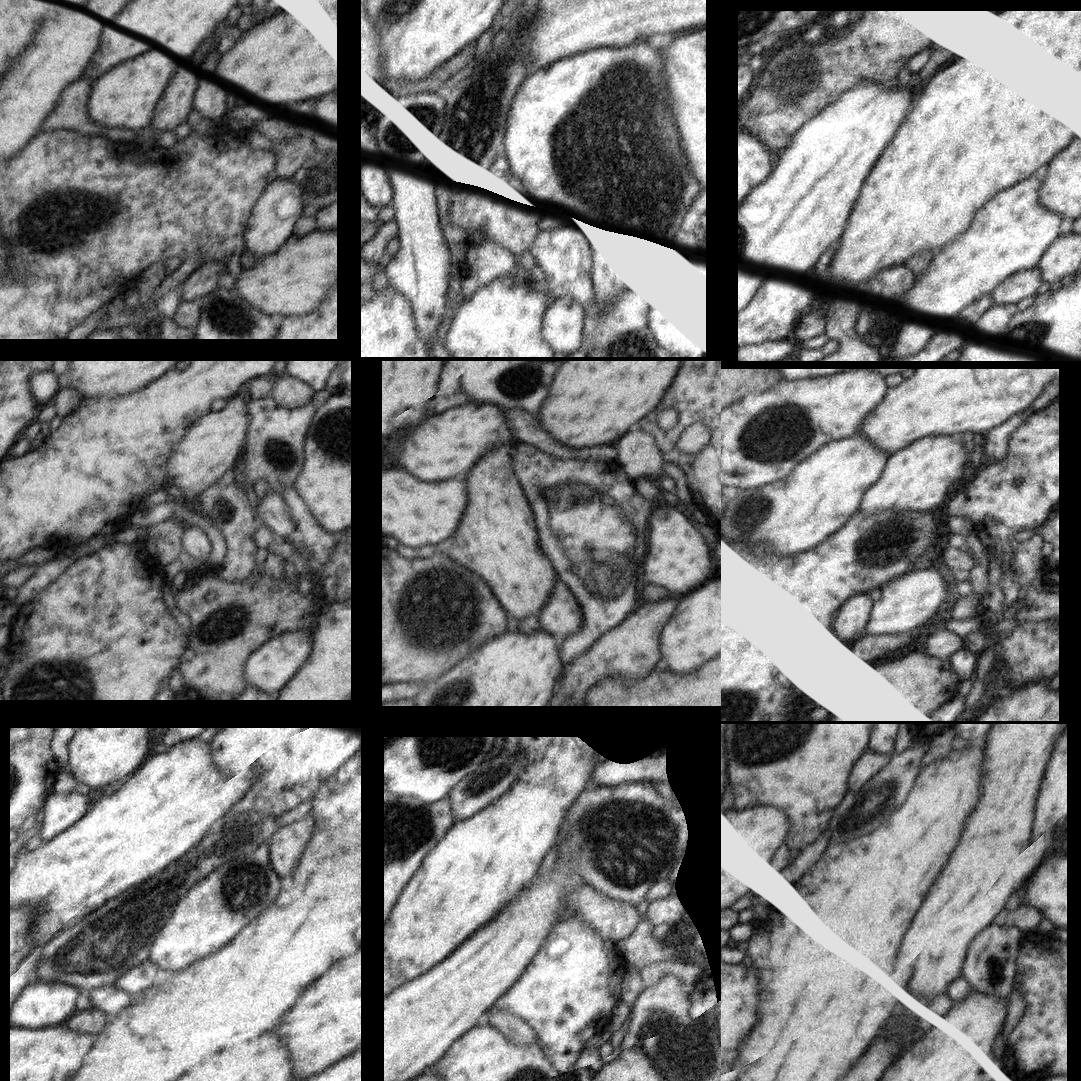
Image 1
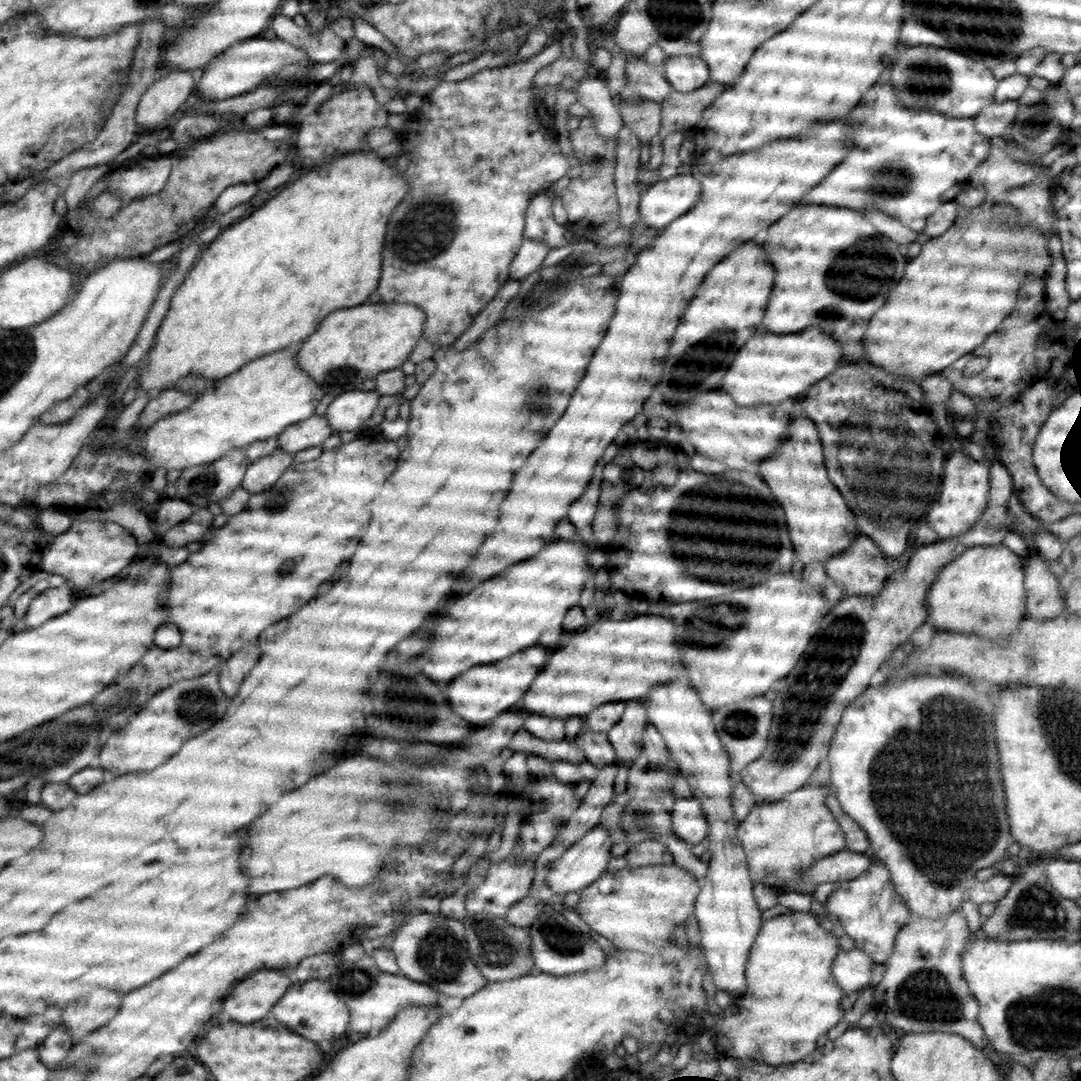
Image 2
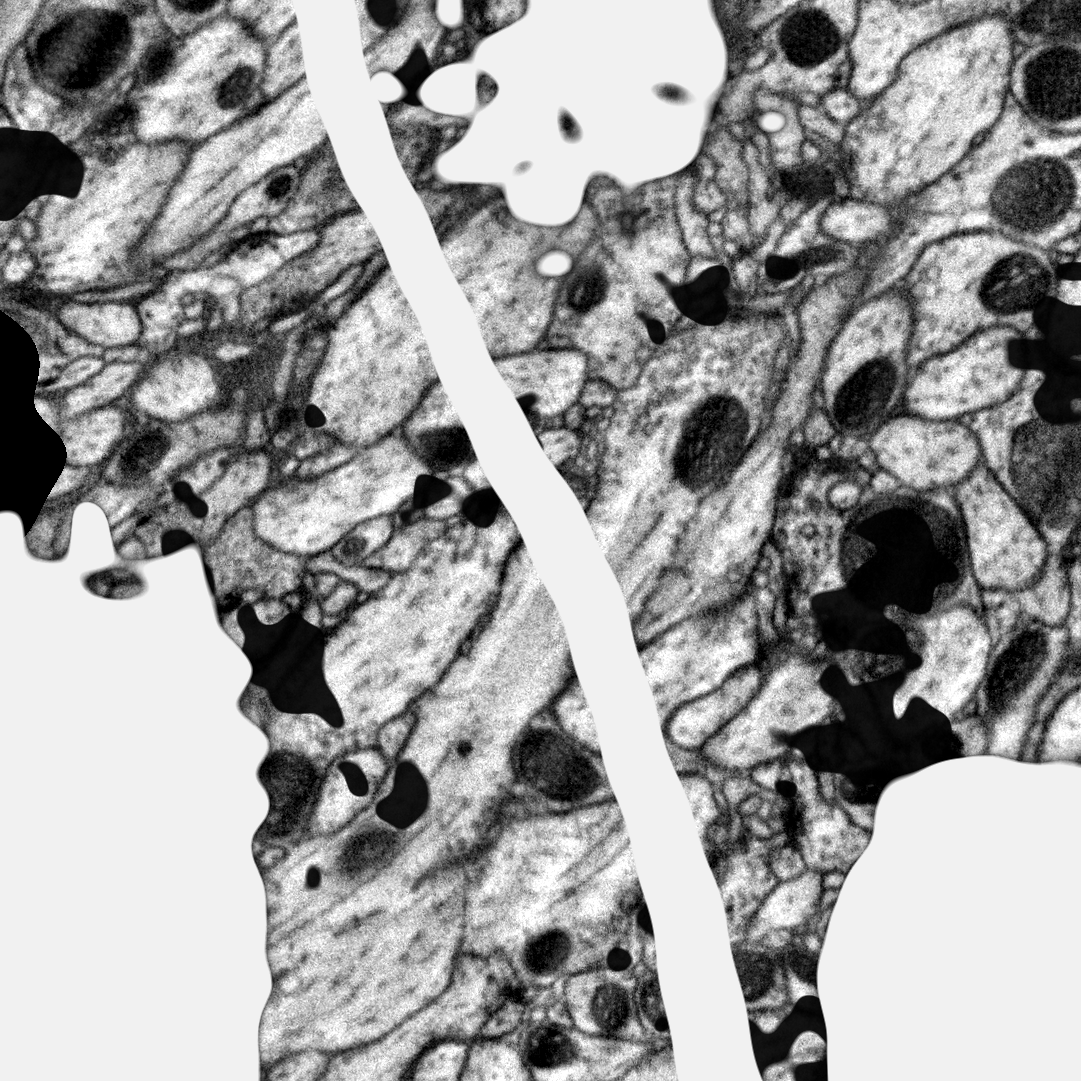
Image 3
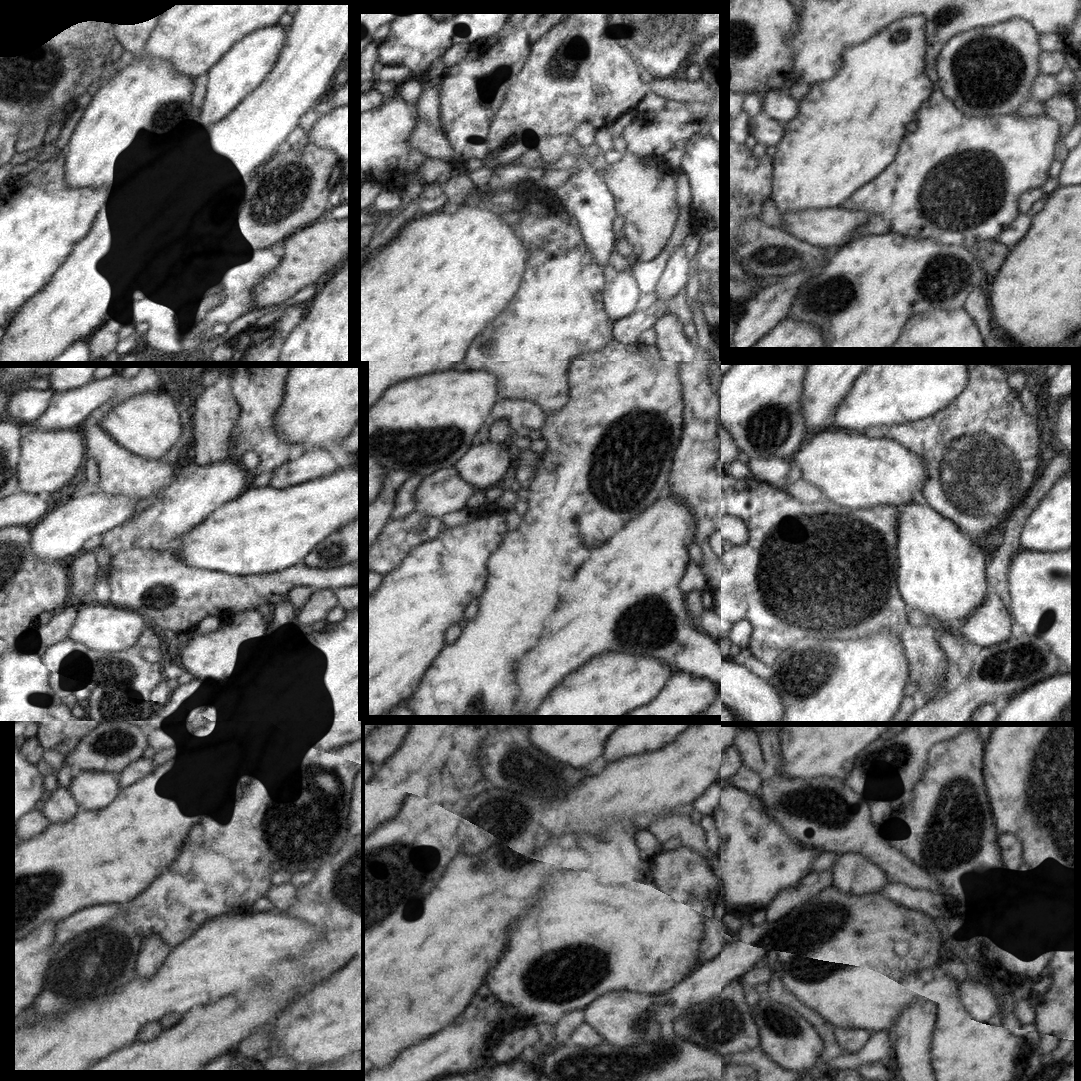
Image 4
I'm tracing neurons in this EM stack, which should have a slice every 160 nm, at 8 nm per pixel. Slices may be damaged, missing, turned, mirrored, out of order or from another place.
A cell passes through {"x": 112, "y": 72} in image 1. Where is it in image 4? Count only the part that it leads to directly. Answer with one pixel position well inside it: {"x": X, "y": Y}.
{"x": 682, "y": 696}

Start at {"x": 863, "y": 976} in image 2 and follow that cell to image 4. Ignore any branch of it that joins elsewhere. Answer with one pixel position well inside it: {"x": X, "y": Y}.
{"x": 981, "y": 1003}

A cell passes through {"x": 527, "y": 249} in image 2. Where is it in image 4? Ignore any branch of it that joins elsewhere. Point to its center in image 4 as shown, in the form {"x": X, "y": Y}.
{"x": 620, "y": 294}

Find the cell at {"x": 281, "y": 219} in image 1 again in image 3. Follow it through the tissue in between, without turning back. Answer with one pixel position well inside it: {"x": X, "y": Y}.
{"x": 792, "y": 903}

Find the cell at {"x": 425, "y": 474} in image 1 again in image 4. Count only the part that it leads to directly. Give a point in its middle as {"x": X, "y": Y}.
{"x": 918, "y": 372}

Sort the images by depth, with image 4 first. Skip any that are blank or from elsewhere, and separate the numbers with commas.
4, 3, 2, 1

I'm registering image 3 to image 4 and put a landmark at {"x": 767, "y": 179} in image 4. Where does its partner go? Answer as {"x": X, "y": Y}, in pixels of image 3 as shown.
{"x": 840, "y": 181}

